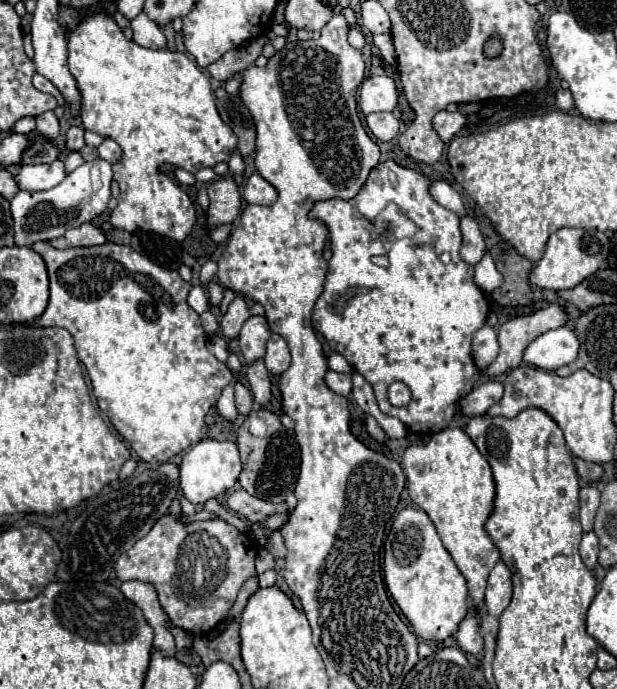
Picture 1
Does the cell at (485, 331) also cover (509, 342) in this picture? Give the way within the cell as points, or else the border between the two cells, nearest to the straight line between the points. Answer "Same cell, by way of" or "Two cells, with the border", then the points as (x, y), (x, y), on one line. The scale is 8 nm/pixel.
Two cells, with the border (481, 371), (484, 368), (487, 368), (498, 357), (499, 342), (497, 339), (496, 328)

